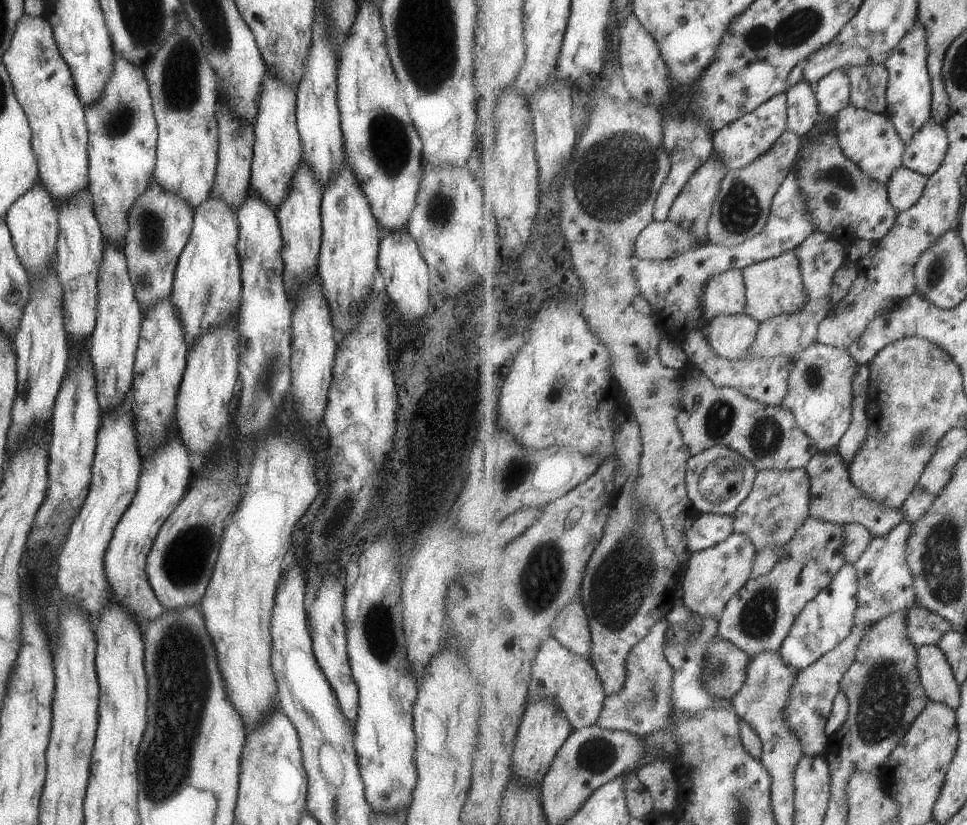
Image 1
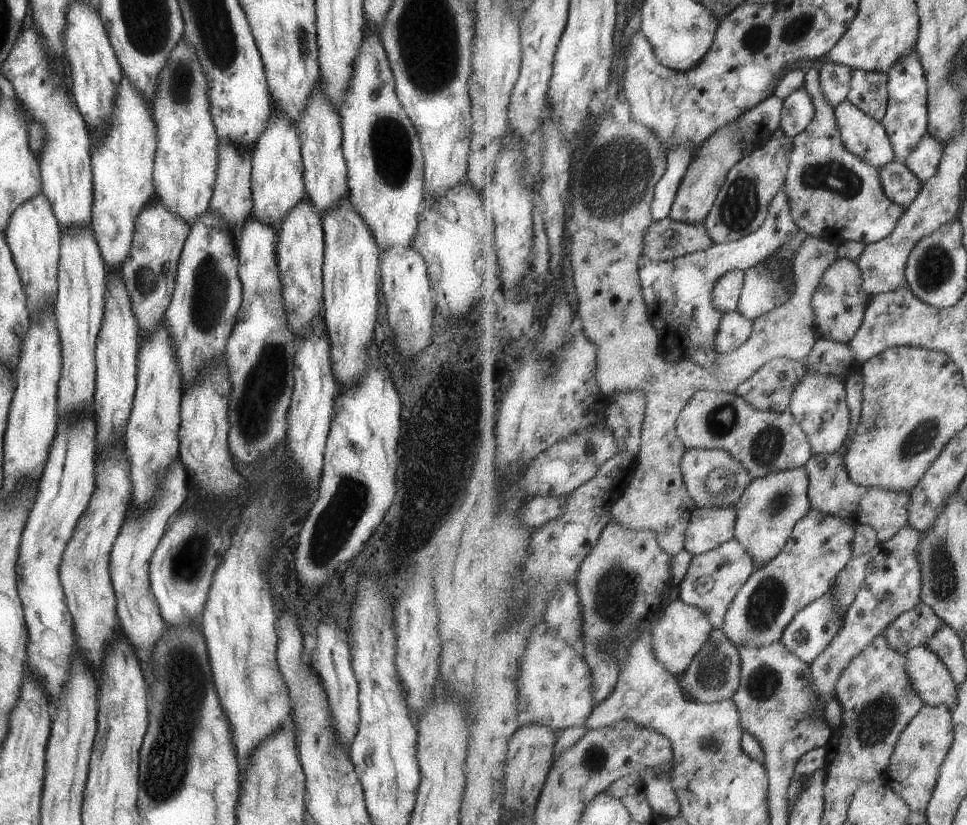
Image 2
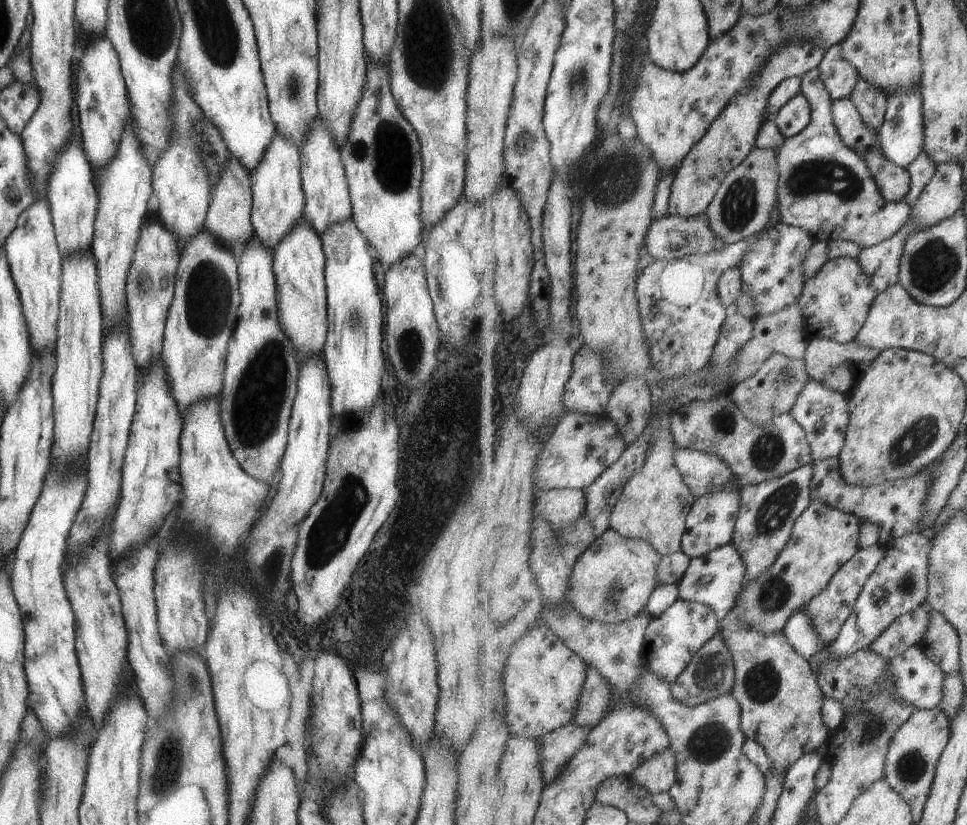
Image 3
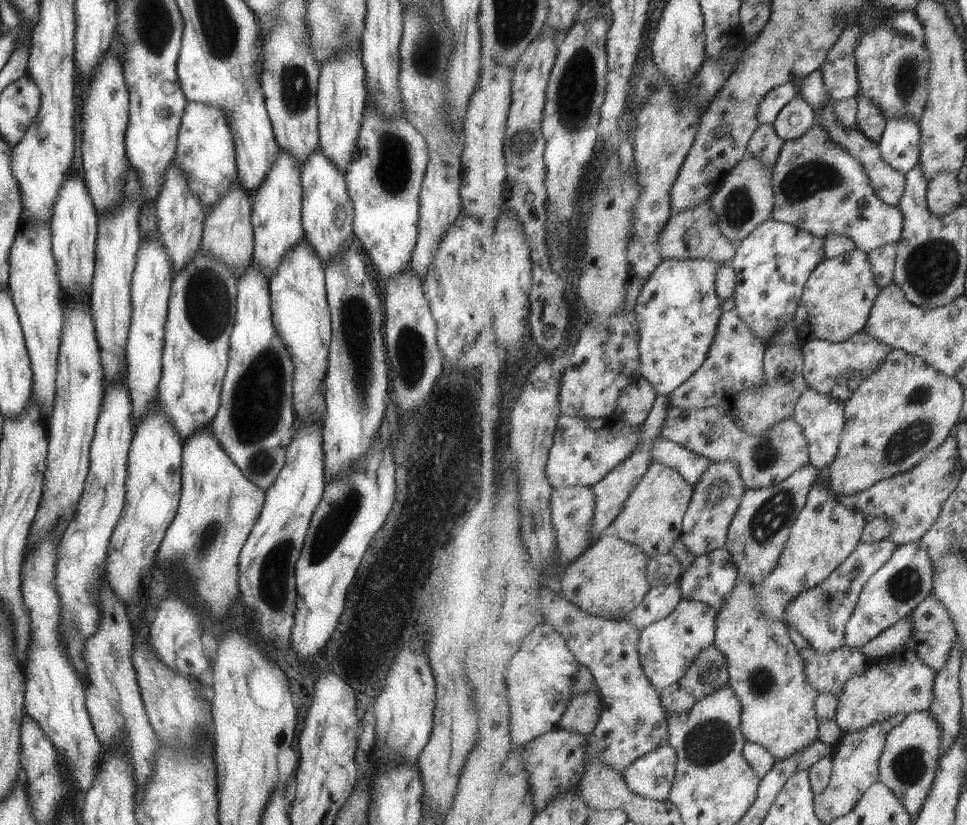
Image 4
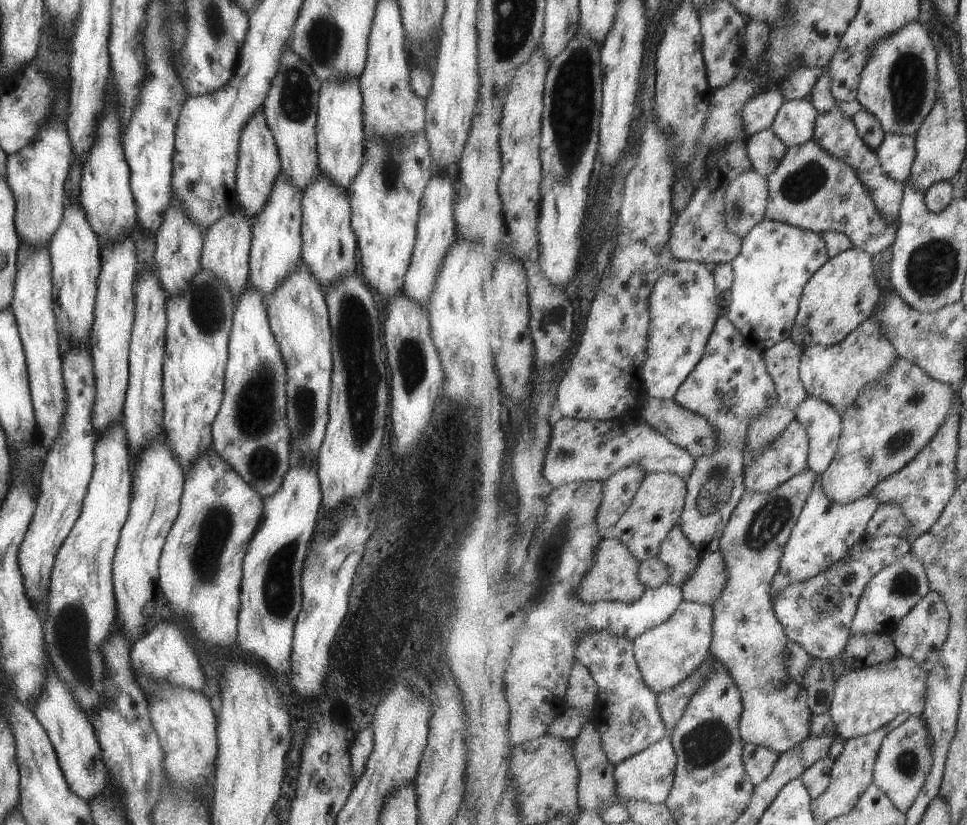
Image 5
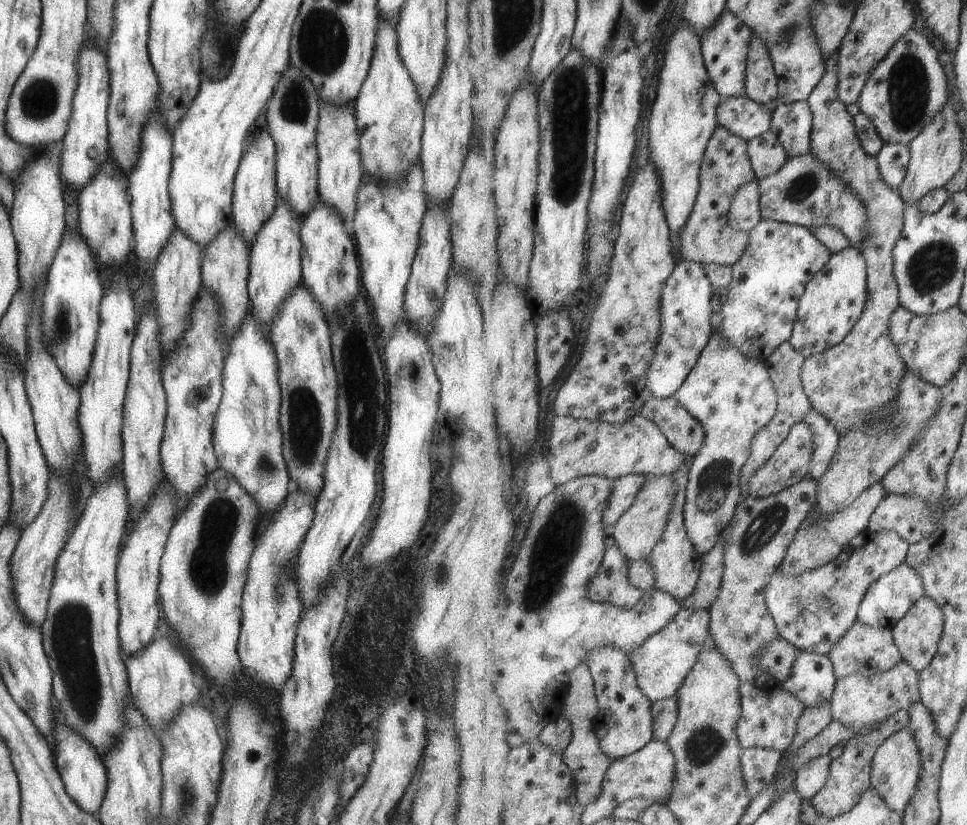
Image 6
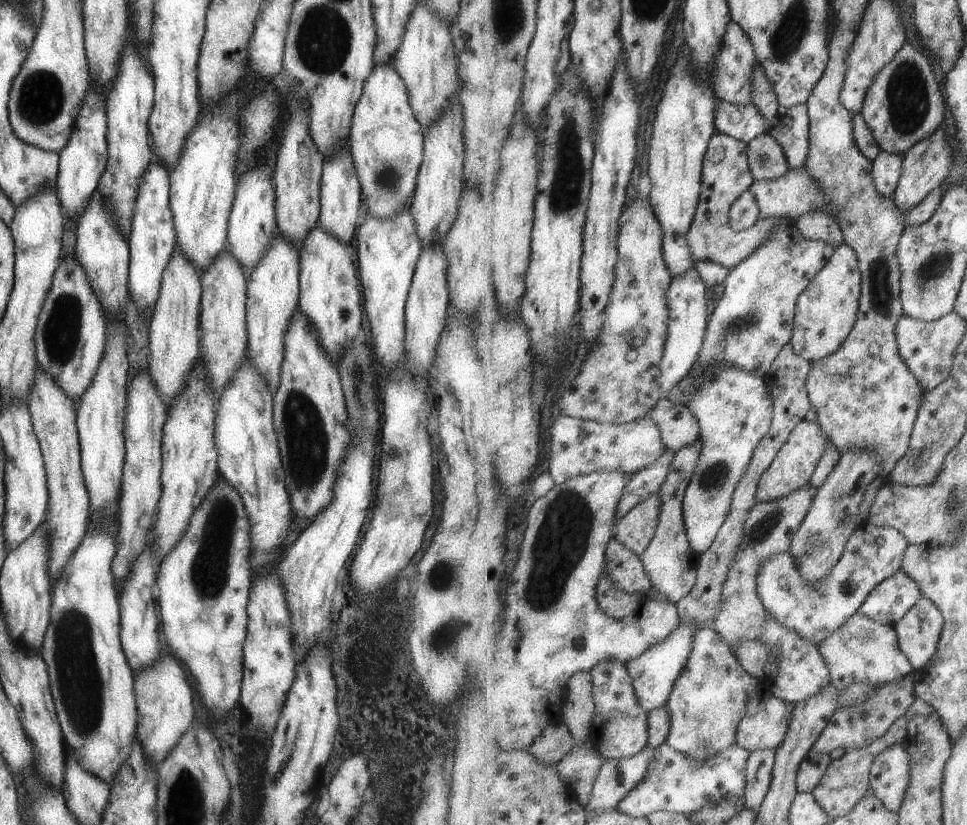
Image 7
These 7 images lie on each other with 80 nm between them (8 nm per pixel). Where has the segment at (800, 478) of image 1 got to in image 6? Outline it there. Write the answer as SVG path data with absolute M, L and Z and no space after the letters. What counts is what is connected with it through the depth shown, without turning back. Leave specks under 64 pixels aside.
M808 476L799 484L785 489L779 494L757 498L747 495L737 507L730 530L730 542L726 548L724 562L724 582L719 598L712 606L710 632L716 640L719 650L731 661L732 667L740 676L740 695L742 696L743 716L738 724L738 736L744 749L751 747L775 749L785 754L787 747L796 739L798 720L803 716L806 704L803 704L793 693L787 692L771 673L766 673L756 665L756 656L769 643L781 638L776 620L768 609L764 590L768 587L772 574L779 569L783 559L788 555L789 547L795 540L798 530L813 512L817 504L818 482Z

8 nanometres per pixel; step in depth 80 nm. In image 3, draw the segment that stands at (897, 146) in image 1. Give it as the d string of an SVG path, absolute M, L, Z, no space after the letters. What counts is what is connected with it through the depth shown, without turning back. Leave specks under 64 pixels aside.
M844 99L833 102L833 117L835 126L843 141L851 150L859 152L879 152L885 156L883 142L881 142L880 132L873 132L861 112L853 103L853 100Z

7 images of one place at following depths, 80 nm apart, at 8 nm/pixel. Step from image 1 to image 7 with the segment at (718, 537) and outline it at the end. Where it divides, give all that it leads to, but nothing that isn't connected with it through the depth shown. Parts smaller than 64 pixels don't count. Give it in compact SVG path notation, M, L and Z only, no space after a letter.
M723 367L719 371L706 372L705 375L697 379L691 374L687 378L692 382L690 403L687 406L697 417L697 420L700 420L700 436L704 447L699 459L699 466L696 468L684 496L683 518L689 544L701 556L712 547L721 527L728 519L737 485L748 471L756 448L769 434L774 415L774 402L767 382L755 373L747 372L744 369Z

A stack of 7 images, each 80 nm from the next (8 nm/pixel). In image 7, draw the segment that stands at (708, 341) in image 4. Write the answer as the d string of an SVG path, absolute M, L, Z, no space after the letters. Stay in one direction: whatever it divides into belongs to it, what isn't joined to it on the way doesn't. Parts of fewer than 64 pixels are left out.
M694 268L683 276L673 277L672 279L672 284L668 290L668 305L670 308L668 342L665 345L664 359L660 366L661 374L658 379L663 397L669 391L672 391L677 383L689 376L693 365L696 364L700 356L710 319L709 312L707 312L705 287L707 286L703 284L698 270Z

